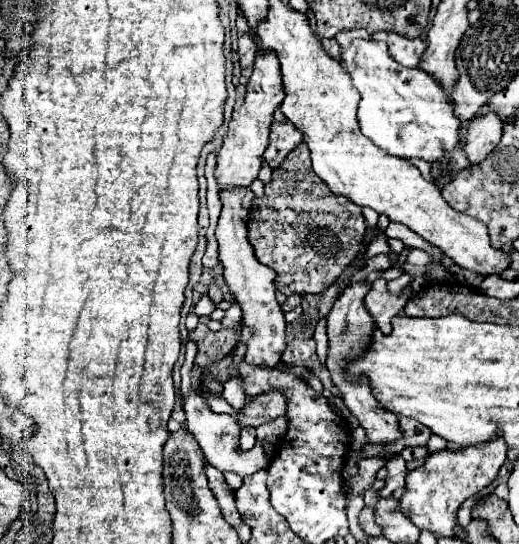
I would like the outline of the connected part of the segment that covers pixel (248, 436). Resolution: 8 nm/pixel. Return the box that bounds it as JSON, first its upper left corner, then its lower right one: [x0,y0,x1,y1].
[240,427,256,451]

